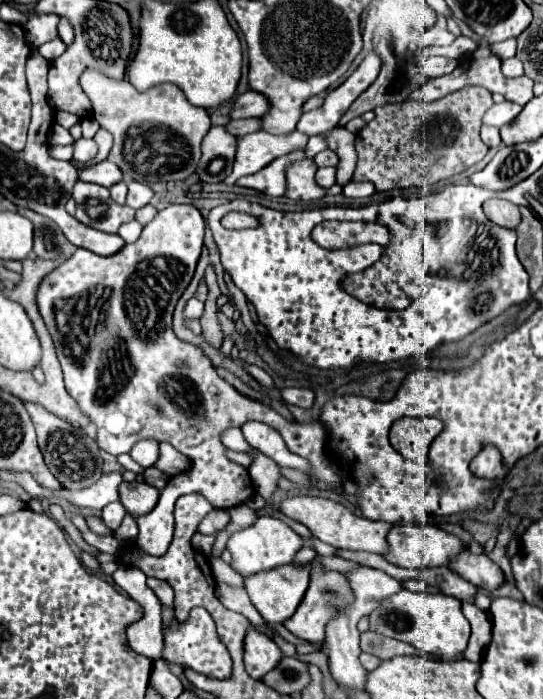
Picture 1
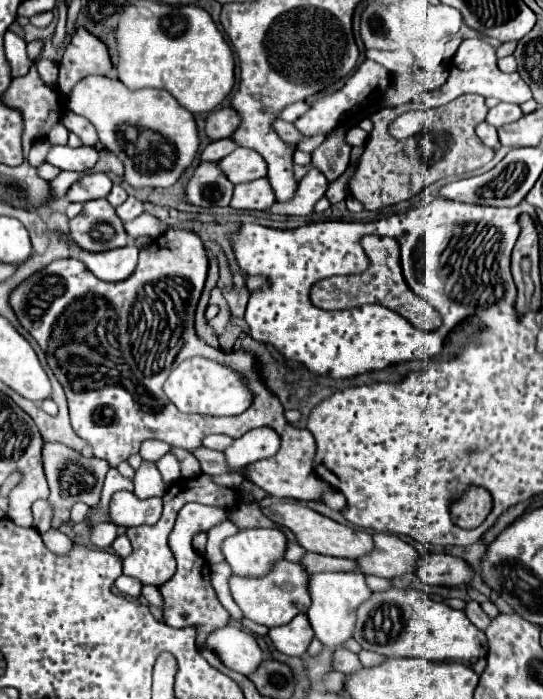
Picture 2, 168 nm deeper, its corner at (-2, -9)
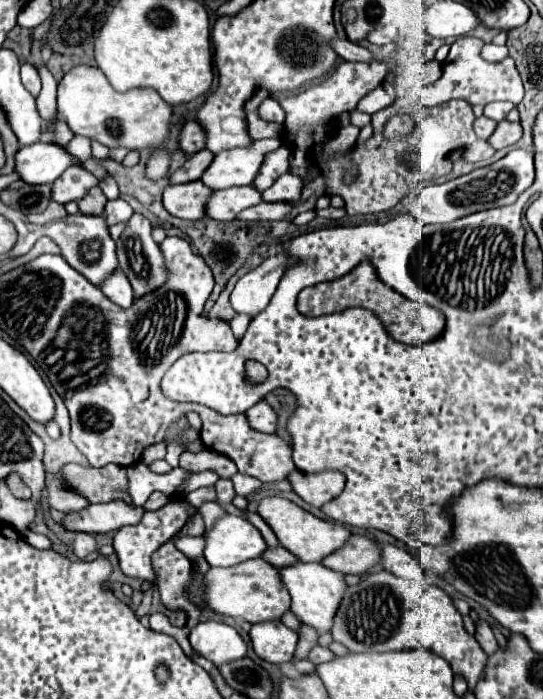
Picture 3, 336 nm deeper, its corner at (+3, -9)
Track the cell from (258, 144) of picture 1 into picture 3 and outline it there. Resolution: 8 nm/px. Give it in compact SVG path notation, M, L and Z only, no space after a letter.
M281 138L262 139L253 142L247 148L223 150L213 156L213 162L203 172L201 182L205 186L209 186L211 190L251 184L268 151L265 141L270 141L270 152L277 149L282 143Z

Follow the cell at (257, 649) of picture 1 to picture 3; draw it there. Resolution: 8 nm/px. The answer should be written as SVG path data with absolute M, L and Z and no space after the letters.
M215 620L199 622L189 632L189 642L195 652L211 660L215 666L233 662L247 654L247 644L239 636L239 632L225 622Z

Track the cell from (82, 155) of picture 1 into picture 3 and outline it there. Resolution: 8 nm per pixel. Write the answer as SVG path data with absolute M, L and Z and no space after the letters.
M35 142L31 146L21 146L15 154L15 174L19 180L35 184L53 184L61 172L65 172L77 158L71 156L61 146L45 146Z

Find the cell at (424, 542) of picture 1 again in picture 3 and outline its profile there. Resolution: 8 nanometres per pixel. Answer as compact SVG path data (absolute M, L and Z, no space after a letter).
M361 534L349 536L341 550L331 552L323 558L323 564L341 574L365 574L379 562L379 548L373 540Z

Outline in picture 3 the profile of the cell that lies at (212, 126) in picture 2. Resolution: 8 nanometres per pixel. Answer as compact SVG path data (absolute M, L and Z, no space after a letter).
M187 120L181 134L179 134L177 144L187 156L195 154L205 148L205 132L201 132L201 126L195 120Z

